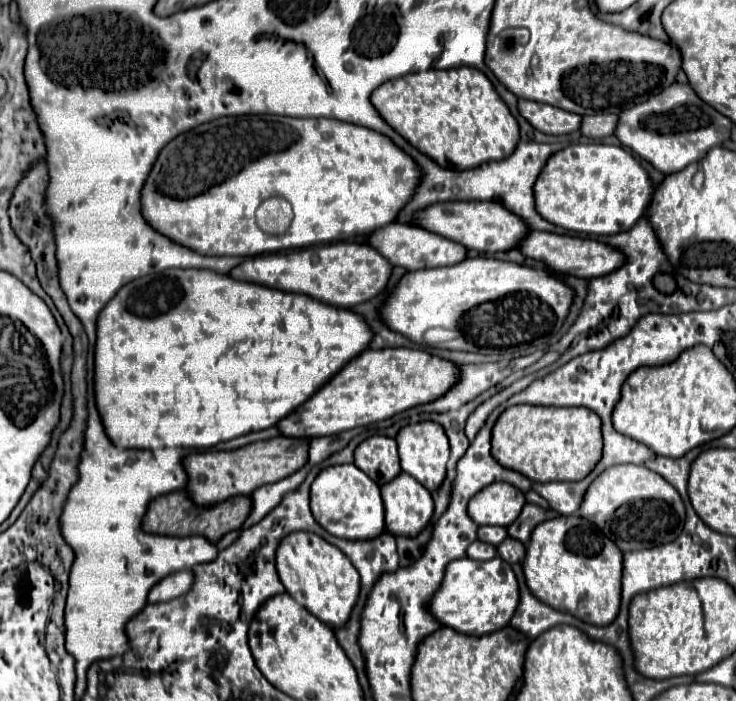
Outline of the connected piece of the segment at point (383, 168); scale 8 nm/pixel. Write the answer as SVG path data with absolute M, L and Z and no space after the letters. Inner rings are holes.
M240 115L240 117L220 117L214 121L202 123L196 129L182 133L182 135L174 137L170 143L166 143L148 173L148 179L140 193L140 203L142 203L142 217L146 219L146 223L152 229L162 233L170 241L192 249L194 253L216 255L216 257L222 257L222 255L254 257L254 255L262 255L262 253L282 251L282 249L300 249L300 247L332 243L332 241L348 241L358 235L368 235L370 231L384 227L396 219L402 205L406 201L410 201L410 189L414 189L414 181L418 181L418 167L414 165L414 161L410 161L410 157L406 157L406 153L402 153L392 141L386 141L380 133L370 133L368 129L362 129L362 127L350 125L350 123L342 123L338 119L292 119L292 117L278 117L278 115ZM268 197L284 197L292 203L294 221L284 235L278 235L278 237L268 235L268 233L260 231L256 225L254 211Z

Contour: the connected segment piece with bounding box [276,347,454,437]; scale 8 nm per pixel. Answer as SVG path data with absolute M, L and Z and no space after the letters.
M366 349L366 353L350 359L348 365L306 403L294 409L294 413L280 419L276 427L284 437L322 437L376 423L414 405L434 401L438 393L446 393L446 385L450 385L450 377L454 377L450 369L454 369L454 363L418 349Z

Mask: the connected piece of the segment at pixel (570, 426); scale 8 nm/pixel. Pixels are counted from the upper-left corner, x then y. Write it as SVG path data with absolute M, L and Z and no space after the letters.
M508 407L494 423L490 453L502 467L518 471L530 481L580 481L602 455L600 425L600 417L586 407Z

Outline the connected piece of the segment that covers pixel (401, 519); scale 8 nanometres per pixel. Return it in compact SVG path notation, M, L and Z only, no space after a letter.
M402 471L394 477L394 481L384 483L380 491L386 513L386 529L392 535L414 537L428 525L434 513L434 503L430 491L412 475Z

